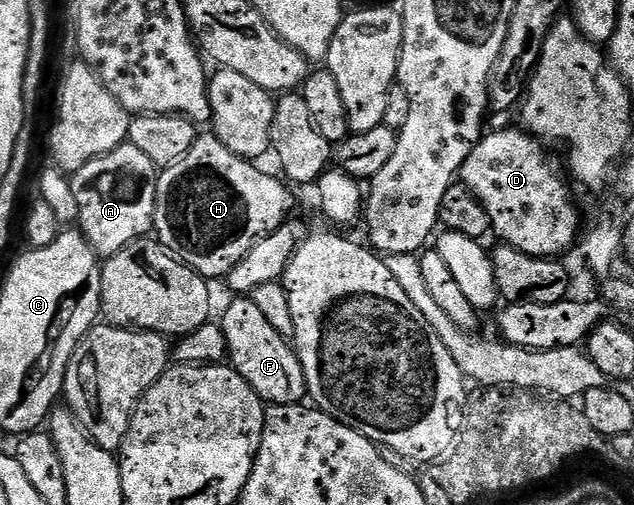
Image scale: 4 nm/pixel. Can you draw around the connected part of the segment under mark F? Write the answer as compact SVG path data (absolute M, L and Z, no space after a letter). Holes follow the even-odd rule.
M237 296L219 319L223 336L227 340L228 357L231 365L249 387L266 403L275 406L291 406L306 397L305 373L297 351L286 339L282 338L263 317L263 312L255 308L252 297ZM233 358L233 359L232 359ZM302 397L302 398L301 398Z

